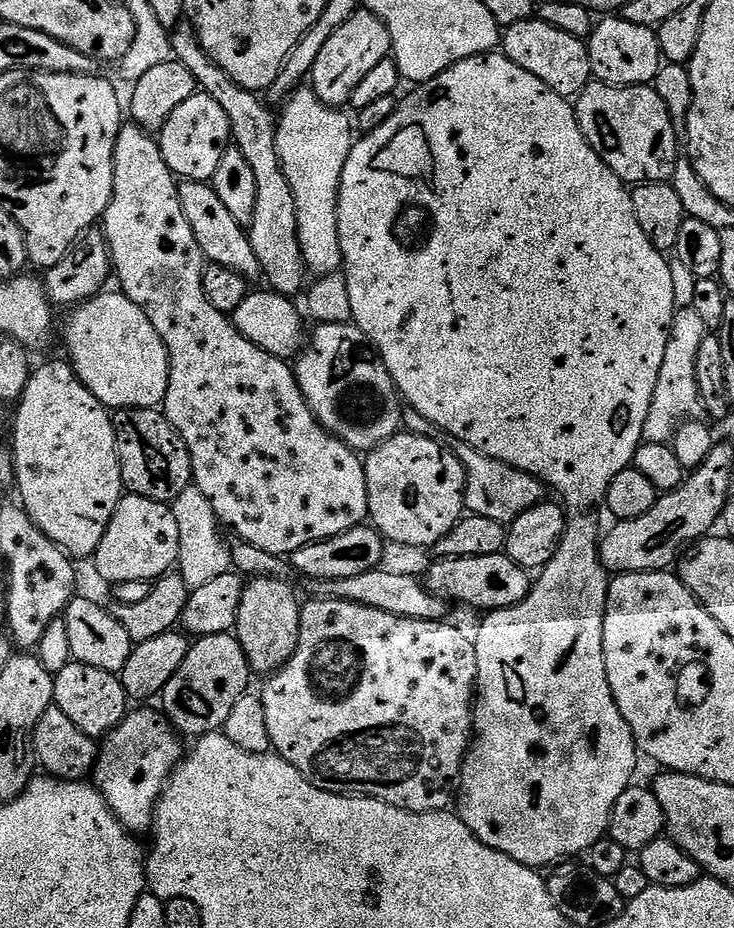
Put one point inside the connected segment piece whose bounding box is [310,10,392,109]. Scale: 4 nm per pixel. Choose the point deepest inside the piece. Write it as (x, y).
(354, 49)

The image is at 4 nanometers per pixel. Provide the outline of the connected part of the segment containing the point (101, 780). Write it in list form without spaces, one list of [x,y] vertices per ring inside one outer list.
[[[152,706],[137,708],[140,709],[129,711],[121,724],[103,737],[94,769],[96,789],[106,798],[120,825],[133,834],[151,829],[156,803],[182,759],[182,736],[173,728],[172,721],[163,711],[156,709],[155,712]]]

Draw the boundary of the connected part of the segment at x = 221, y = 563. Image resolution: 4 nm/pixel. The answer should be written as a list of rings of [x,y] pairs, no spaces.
[[[195,486],[182,490],[171,505],[174,522],[178,522],[178,571],[189,586],[211,582],[218,574],[233,571],[232,555],[228,549],[228,540],[222,531],[220,519],[214,514],[214,506],[210,506],[210,498],[202,494]]]

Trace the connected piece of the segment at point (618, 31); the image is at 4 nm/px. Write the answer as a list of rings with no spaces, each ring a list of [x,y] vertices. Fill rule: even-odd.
[[[612,14],[595,25],[591,36],[586,43],[590,54],[590,66],[592,75],[597,81],[606,84],[618,84],[621,86],[648,86],[653,83],[660,69],[662,57],[660,54],[660,43],[656,37],[656,32],[646,26],[638,26],[634,22],[621,18],[619,15]]]

